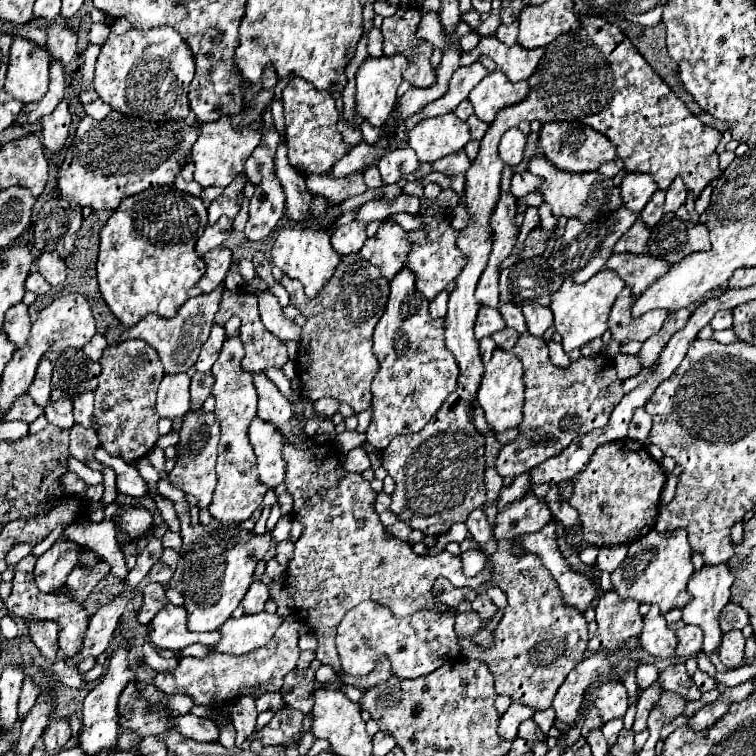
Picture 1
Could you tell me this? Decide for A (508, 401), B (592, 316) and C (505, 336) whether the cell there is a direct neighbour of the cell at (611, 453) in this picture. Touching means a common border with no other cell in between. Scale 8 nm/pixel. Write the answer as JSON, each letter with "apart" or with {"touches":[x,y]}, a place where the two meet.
{"A":"apart","B":"apart","C":"apart"}

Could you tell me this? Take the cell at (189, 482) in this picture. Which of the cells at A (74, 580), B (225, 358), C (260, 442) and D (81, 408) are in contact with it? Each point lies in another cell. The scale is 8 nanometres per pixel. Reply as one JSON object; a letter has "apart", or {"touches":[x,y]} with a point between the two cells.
{"A":"apart","B":{"touches":[216,457]},"C":"apart","D":"apart"}

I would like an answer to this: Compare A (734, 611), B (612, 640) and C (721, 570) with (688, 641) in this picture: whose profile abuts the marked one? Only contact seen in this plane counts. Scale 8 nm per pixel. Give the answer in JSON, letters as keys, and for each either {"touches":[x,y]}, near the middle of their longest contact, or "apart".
{"A":"apart","B":"apart","C":{"touches":[701,630]}}

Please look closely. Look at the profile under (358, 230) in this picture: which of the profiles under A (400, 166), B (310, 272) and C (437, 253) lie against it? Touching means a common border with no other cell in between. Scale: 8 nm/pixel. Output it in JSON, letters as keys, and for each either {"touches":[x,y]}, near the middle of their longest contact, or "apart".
{"A":"apart","B":{"touches":[333,246]},"C":"apart"}

